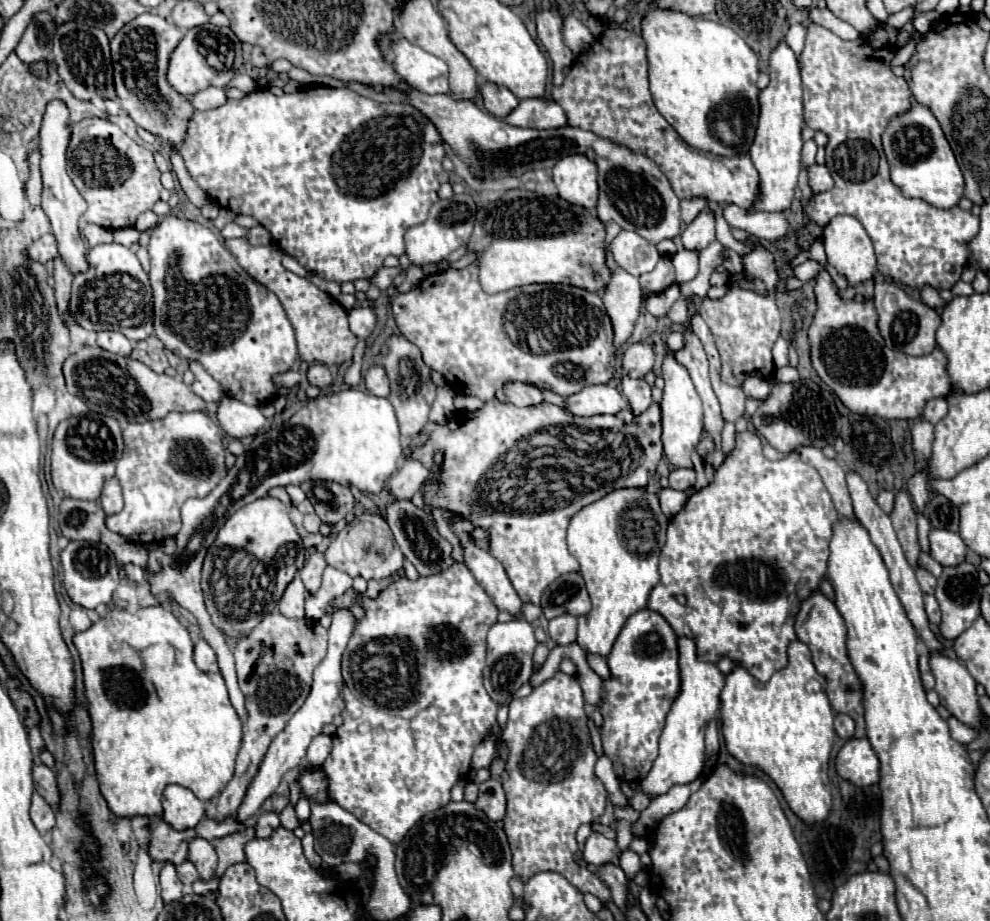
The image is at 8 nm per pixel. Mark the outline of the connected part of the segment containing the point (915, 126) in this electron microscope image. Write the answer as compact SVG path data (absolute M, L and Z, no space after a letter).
M914 102L910 110L896 114L882 134L882 146L890 164L892 182L902 190L902 194L922 198L938 208L958 204L964 190L964 178L938 120L926 106Z

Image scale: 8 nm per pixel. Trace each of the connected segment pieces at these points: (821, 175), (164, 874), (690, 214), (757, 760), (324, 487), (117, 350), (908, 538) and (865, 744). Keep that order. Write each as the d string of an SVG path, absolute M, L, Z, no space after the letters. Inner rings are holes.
M814 164L808 168L808 180L810 180L810 188L814 194L818 192L826 192L826 190L832 190L834 186L834 180L830 176L830 170L828 166L820 166L820 164Z
M166 862L160 870L160 892L162 892L164 904L170 904L170 902L176 902L178 898L182 898L182 882L180 882L172 862Z
M692 198L692 200L682 200L682 222L688 224L692 222L702 210L706 210L706 200L700 200L700 198Z
M790 642L788 664L764 684L748 674L744 666L734 664L720 694L720 722L728 752L736 760L766 772L800 820L806 824L826 820L832 804L828 758L834 742L834 710L826 696L826 680L814 670L810 650L804 642ZM810 678L822 682L818 694L804 690L804 682Z
M304 480L300 484L308 500L312 502L316 514L326 524L336 524L350 516L354 506L354 496L350 494L348 486L328 480Z
M98 332L96 342L100 348L114 352L114 354L120 354L120 356L130 356L130 352L134 348L134 344L118 332Z
M896 492L894 510L890 514L898 542L904 548L906 560L912 568L918 568L918 538L916 538L916 512L908 492Z
M866 738L848 740L836 756L836 772L854 786L872 786L878 782L878 758Z

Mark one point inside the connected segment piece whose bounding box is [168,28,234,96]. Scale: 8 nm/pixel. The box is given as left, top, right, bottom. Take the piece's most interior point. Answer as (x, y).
(188, 72)

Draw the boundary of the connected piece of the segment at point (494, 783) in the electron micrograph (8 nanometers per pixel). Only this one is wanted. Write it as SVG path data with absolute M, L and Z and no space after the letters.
M488 778L486 782L480 784L480 794L478 794L478 800L476 800L478 808L482 808L486 812L486 816L490 820L500 820L502 816L505 816L506 812L506 795L502 788L502 782L500 780L494 780L494 778Z

